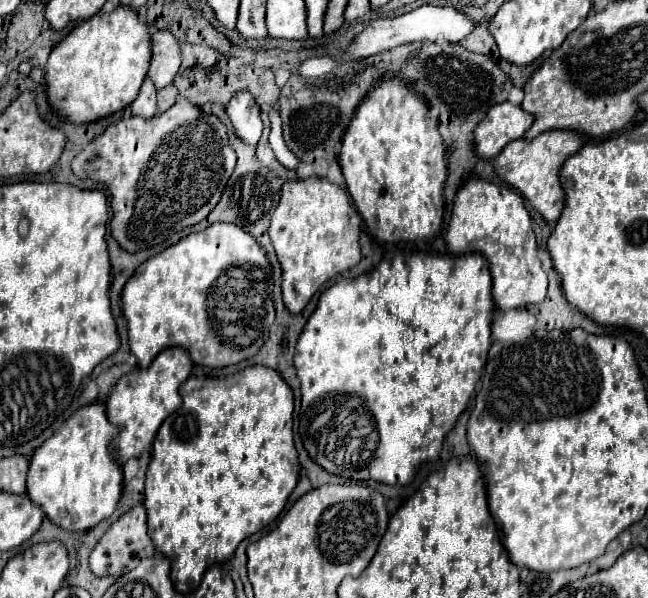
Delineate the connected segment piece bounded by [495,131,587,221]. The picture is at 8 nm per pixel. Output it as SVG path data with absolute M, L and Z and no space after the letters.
M547 131L533 141L511 141L495 157L495 173L513 189L517 189L531 203L531 207L545 217L545 221L557 221L565 207L565 191L559 181L559 171L563 163L585 143L587 137L575 131Z

